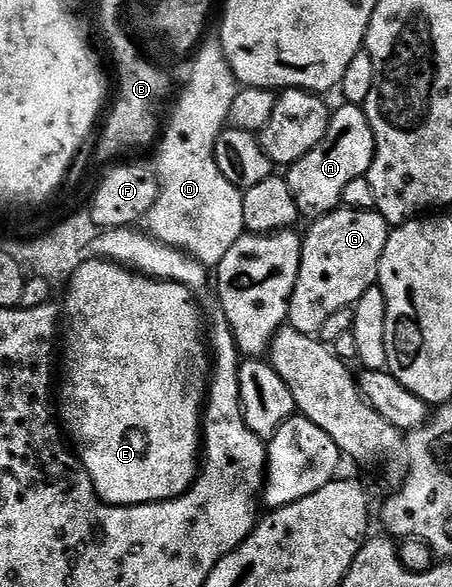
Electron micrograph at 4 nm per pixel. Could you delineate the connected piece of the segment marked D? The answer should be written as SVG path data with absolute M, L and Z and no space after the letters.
M220 39L208 40L196 49L189 81L177 105L176 100L172 105L159 137L155 171L161 182L161 193L155 206L145 215L143 224L148 235L180 252L189 253L213 270L246 231L242 189L227 182L223 170L219 170L219 162L215 162L215 142L229 124L239 85Z

